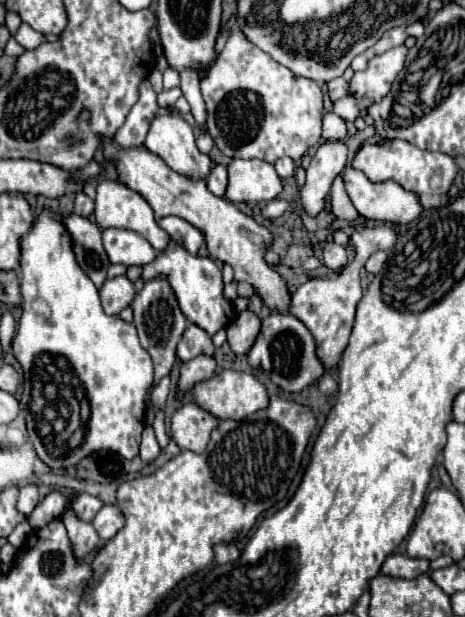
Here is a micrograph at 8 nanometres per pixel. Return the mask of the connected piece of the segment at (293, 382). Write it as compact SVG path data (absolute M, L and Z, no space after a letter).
M271 313L269 317L263 319L261 333L251 347L247 355L249 363L255 369L261 369L275 385L279 385L283 391L295 393L303 391L305 387L317 383L325 373L339 373L339 365L335 367L325 367L323 361L317 355L317 343L311 335L311 331L293 315L283 315L283 313Z

